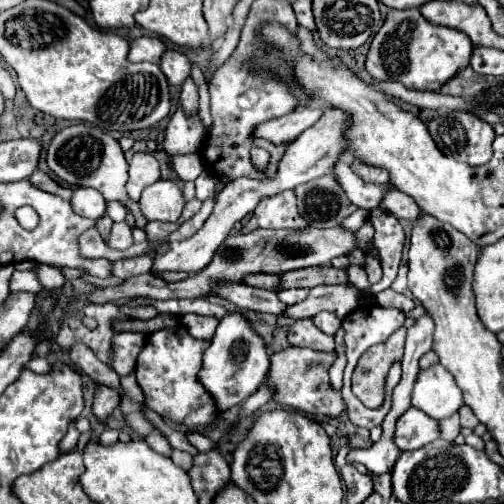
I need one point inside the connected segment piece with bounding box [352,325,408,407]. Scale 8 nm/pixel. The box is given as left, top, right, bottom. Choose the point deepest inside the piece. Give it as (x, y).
(368, 380)

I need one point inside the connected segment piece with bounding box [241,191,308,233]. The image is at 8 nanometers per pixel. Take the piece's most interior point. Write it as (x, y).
(280, 212)

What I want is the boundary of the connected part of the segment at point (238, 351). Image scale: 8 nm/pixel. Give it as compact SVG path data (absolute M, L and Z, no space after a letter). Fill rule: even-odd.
M228 311L214 333L210 347L204 353L198 381L216 399L218 409L226 411L244 401L246 397L250 397L260 387L260 383L268 375L268 367L270 367L270 357L266 353L264 337L254 331L252 323L246 319L242 311Z

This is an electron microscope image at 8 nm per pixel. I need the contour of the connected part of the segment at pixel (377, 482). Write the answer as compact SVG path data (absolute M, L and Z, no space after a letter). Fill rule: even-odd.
M378 475L374 477L374 491L380 493L384 499L392 497L392 483L390 483L390 475Z

